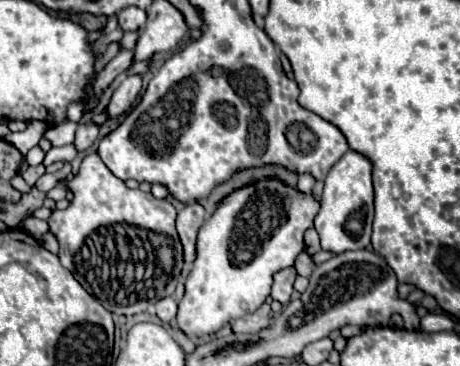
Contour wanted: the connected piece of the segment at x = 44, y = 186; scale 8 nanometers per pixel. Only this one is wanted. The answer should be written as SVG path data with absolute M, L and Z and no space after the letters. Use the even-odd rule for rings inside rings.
M65 164L65 168L59 170L59 172L55 172L55 174L43 174L43 178L37 182L37 188L43 190L43 192L47 192L47 190L51 190L53 186L57 186L57 182L59 182L61 178L65 178L69 172L71 172L71 164Z

